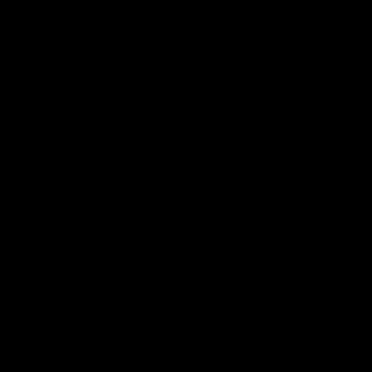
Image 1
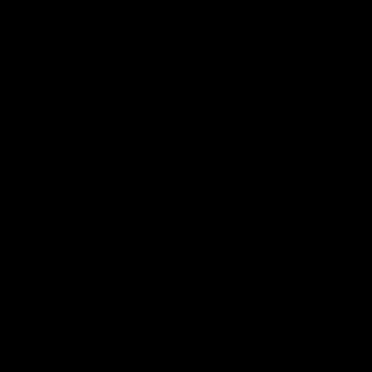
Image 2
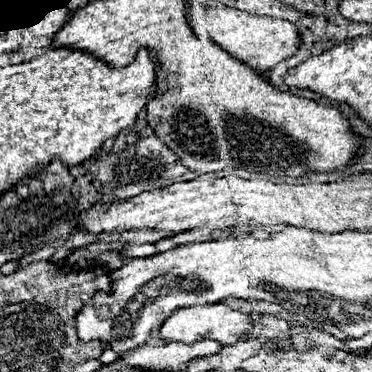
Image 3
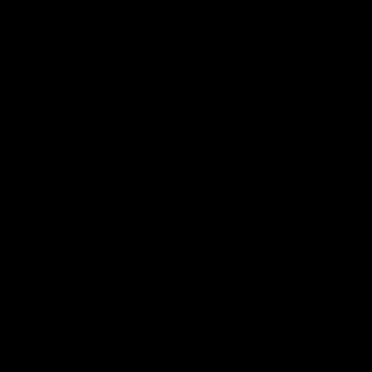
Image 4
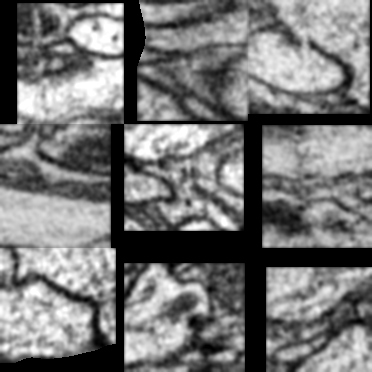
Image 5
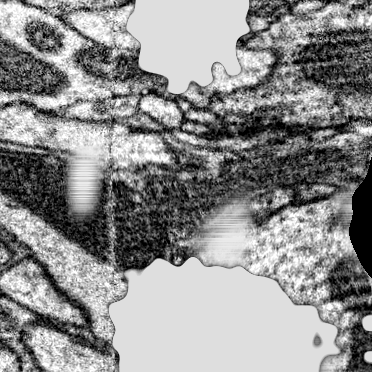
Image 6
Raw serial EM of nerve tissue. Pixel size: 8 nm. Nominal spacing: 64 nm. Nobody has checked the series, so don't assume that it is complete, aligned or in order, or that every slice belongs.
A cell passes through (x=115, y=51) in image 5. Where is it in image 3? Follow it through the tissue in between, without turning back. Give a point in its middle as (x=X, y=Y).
(x=187, y=324)

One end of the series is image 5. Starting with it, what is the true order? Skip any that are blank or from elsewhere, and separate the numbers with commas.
5, 3, 6

